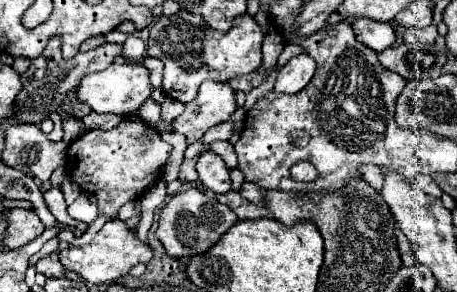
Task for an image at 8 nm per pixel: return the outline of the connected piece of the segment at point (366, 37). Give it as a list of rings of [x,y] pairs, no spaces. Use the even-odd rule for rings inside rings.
[[[354,20],[352,24],[354,28],[354,36],[358,42],[362,42],[364,46],[372,48],[374,52],[382,52],[386,48],[390,48],[396,40],[394,30],[390,24],[382,22],[382,24],[374,24],[372,20]]]

